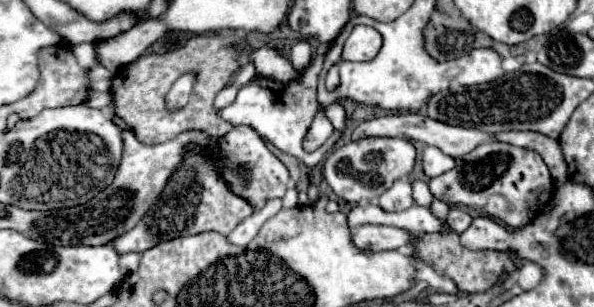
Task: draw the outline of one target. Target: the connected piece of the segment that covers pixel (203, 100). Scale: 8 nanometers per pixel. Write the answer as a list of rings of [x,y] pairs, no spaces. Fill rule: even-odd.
[[[194,35],[184,43],[164,51],[164,53],[148,53],[124,67],[112,85],[112,99],[116,105],[116,115],[120,115],[126,125],[134,131],[134,135],[146,143],[156,145],[168,139],[174,139],[182,131],[198,129],[206,131],[212,137],[220,137],[232,129],[228,121],[216,115],[212,103],[220,89],[224,89],[232,77],[232,73],[240,67],[238,57],[246,47],[244,37],[220,37],[220,35]],[[184,73],[198,73],[198,81],[194,85],[194,93],[186,107],[178,111],[168,111],[164,97],[170,91],[172,83]]]

